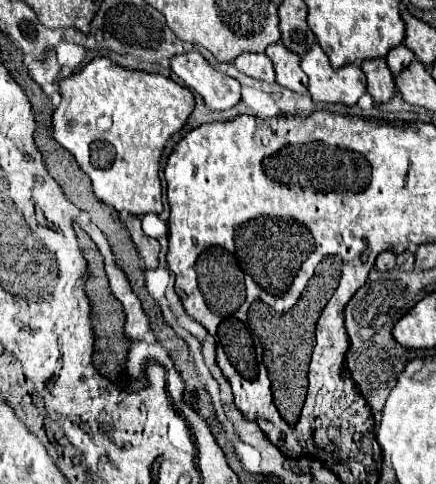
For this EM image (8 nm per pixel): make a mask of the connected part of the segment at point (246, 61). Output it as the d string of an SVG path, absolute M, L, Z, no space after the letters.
M246 52L246 54L240 54L236 60L234 60L236 68L256 80L262 80L262 82L274 82L274 68L272 68L272 62L266 58L266 54L252 54L252 52Z

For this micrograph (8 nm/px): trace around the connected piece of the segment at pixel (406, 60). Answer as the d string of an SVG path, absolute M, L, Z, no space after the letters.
M400 44L396 50L392 50L392 52L386 56L386 60L388 60L388 66L390 66L392 74L396 76L396 74L400 74L400 72L414 60L414 54L412 54L412 50L408 50L404 44Z

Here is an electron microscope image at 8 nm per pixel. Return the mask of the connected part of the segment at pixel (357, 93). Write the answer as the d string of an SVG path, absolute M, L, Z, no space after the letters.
M314 44L302 58L302 70L308 76L308 92L314 102L354 106L366 92L366 76L362 68L356 64L332 68L318 44Z

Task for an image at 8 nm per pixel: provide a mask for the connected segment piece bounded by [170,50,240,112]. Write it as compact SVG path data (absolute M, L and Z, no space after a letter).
M196 50L172 58L170 68L190 90L198 92L214 112L228 110L240 102L240 82L214 70Z

